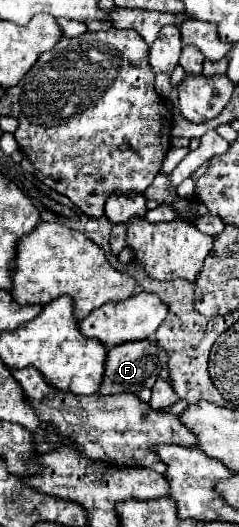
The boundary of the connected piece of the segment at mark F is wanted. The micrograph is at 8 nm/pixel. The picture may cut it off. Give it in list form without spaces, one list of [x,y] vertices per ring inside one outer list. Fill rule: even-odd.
[[[128,341],[108,351],[106,359],[106,371],[104,381],[100,387],[102,395],[114,395],[114,393],[140,393],[144,387],[152,387],[158,379],[160,371],[168,363],[168,353],[160,345],[152,341]]]

